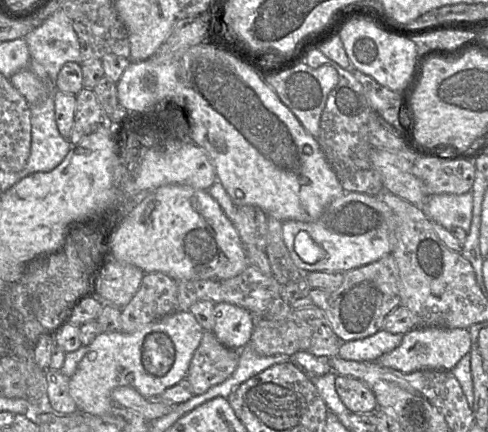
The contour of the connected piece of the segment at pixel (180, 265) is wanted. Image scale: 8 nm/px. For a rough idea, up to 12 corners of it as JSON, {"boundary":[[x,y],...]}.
{"boundary":[[162,186],[133,202],[111,260],[173,280],[247,266],[206,190]]}

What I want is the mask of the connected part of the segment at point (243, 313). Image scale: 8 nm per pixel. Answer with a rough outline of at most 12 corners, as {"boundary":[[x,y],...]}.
{"boundary":[[214,304],[212,333],[240,350],[254,329],[252,315],[229,304]]}

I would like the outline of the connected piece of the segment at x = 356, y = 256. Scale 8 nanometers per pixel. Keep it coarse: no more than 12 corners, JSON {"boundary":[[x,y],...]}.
{"boundary":[[347,191],[281,223],[294,265],[347,272],[391,254],[395,218]]}

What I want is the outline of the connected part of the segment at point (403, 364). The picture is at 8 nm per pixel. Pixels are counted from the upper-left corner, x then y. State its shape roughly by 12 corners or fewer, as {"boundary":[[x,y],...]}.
{"boundary":[[413,328],[376,360],[402,373],[446,370],[471,350],[462,328]]}

